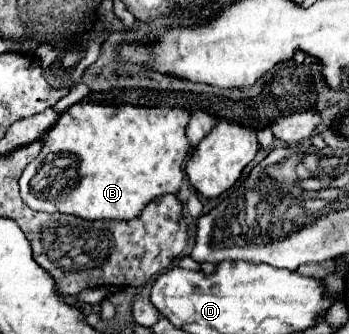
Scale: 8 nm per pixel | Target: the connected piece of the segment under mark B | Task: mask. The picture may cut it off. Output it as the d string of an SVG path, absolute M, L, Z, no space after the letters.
M75 103L73 107L69 107L65 113L59 115L57 123L47 131L47 135L43 137L43 151L39 153L39 157L35 161L31 161L25 171L23 171L23 201L29 205L29 207L37 207L39 205L39 211L45 211L45 213L69 213L69 215L77 215L81 219L89 219L89 221L95 221L95 219L117 219L117 221L123 221L123 219L135 219L143 207L147 203L151 203L153 199L157 197L163 197L163 195L177 195L179 189L181 189L181 181L183 181L183 159L187 155L187 149L189 149L189 141L185 137L185 127L189 123L189 111L187 109L181 109L181 107L133 107L133 105L93 105L93 103Z

